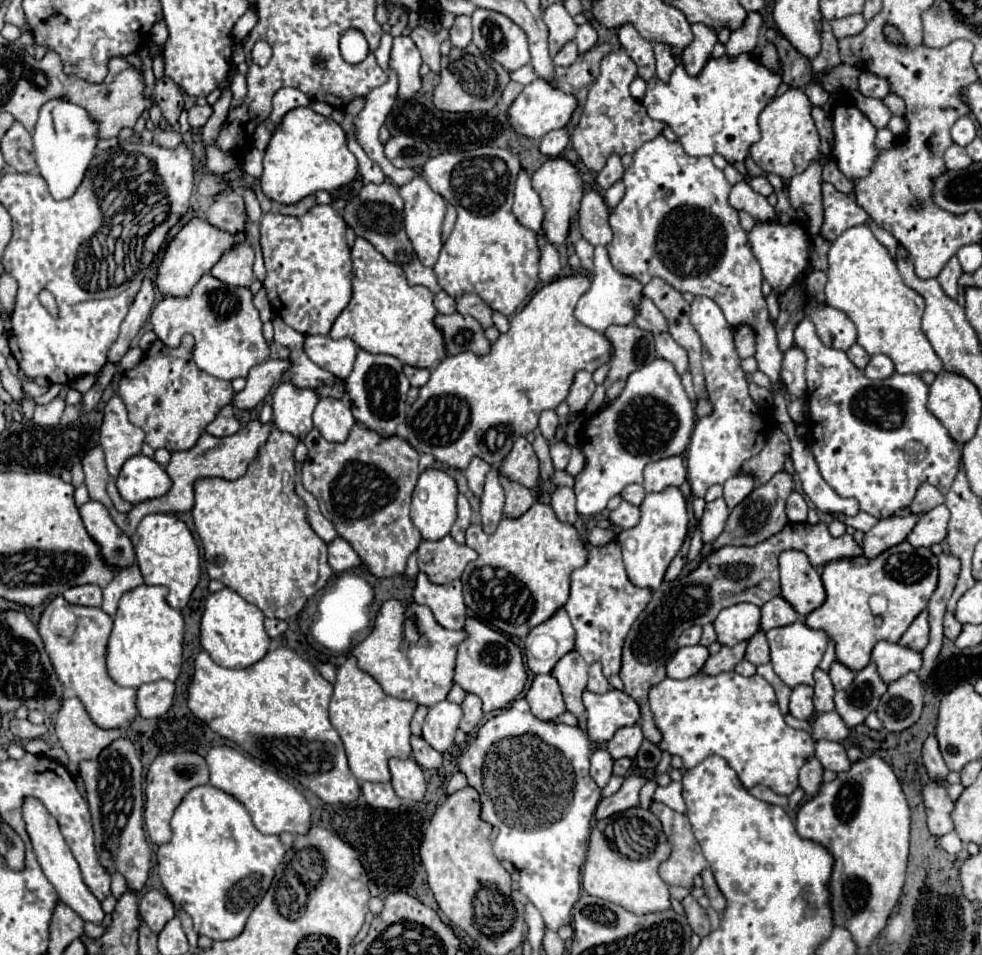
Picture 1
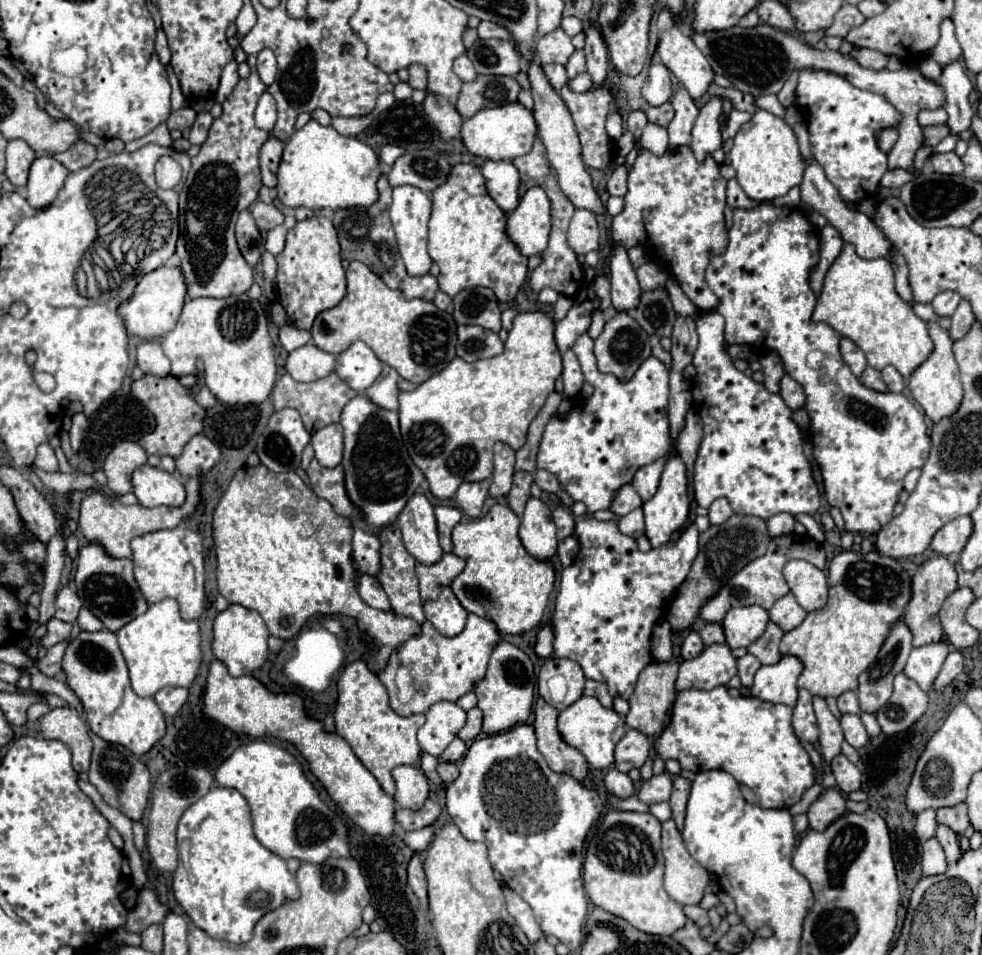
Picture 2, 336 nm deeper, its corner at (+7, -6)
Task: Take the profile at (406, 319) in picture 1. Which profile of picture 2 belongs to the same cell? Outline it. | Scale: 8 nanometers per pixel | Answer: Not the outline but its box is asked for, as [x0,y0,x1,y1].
[311,260,457,384]

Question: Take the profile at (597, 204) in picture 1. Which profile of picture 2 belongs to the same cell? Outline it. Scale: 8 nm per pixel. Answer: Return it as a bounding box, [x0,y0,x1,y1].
[567,210,599,254]

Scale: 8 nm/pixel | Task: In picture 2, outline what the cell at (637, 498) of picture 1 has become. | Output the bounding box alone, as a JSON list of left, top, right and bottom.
[611,484,643,516]

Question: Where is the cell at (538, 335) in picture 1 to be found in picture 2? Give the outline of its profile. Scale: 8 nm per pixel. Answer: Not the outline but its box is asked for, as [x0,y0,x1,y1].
[399,310,563,500]

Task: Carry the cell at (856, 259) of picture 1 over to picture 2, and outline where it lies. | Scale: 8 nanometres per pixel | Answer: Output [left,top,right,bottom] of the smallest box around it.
[813,244,933,378]

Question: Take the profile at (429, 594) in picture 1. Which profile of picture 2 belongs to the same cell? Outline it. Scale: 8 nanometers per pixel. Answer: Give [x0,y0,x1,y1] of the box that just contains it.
[423,588,467,636]

